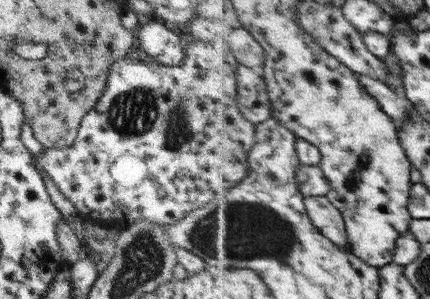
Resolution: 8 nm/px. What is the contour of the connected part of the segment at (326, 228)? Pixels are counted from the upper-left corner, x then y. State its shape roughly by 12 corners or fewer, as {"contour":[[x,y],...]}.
{"contour":[[307,196],[312,222],[349,248],[346,221],[327,196]]}

